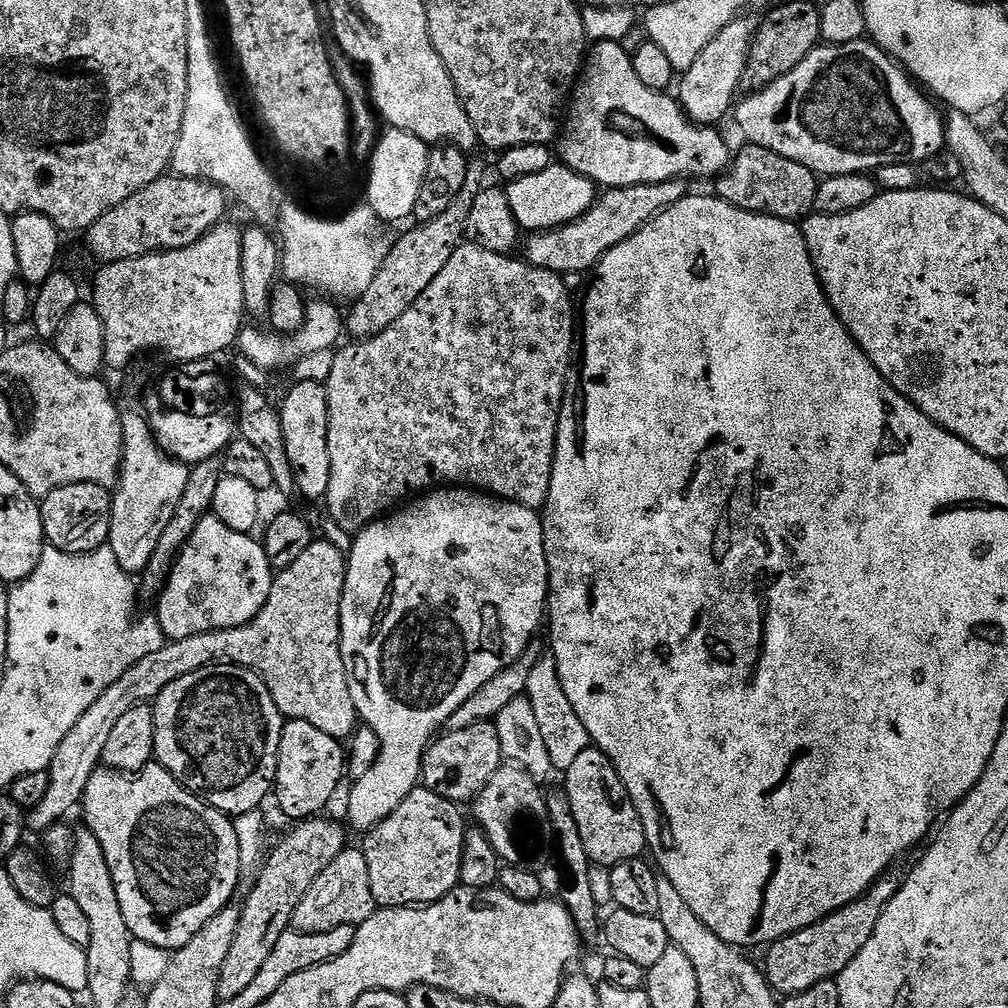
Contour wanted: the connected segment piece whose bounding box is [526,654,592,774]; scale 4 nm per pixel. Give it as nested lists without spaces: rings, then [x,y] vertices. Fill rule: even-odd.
[[[551,654],[541,656],[539,662],[534,666],[534,670],[530,670],[530,682],[526,682],[526,695],[530,706],[534,709],[538,727],[546,742],[546,751],[550,753],[553,769],[560,774],[568,772],[570,766],[574,766],[574,761],[582,754],[582,750],[586,750],[592,744],[592,739],[586,726],[582,726],[582,718],[578,718],[578,714],[574,714],[574,706],[570,706],[570,698],[566,698],[566,690],[562,690],[562,678],[558,678],[556,659]]]

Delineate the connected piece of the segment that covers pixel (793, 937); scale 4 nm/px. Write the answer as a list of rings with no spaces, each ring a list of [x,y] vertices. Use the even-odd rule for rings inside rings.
[[[892,875],[874,881],[866,892],[850,902],[850,906],[842,906],[842,910],[814,922],[814,926],[806,926],[767,945],[762,971],[772,991],[781,997],[793,996],[802,994],[802,990],[810,990],[810,986],[818,986],[818,982],[839,978],[842,970],[858,958],[862,946],[870,942],[870,934],[874,934],[874,926],[878,926],[882,910],[886,910],[890,898],[894,898],[900,889],[901,877]]]

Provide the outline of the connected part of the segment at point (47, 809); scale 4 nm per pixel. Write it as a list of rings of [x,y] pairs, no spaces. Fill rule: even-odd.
[[[313,539],[310,546],[306,546],[304,553],[290,566],[279,569],[275,573],[270,598],[266,598],[266,606],[262,606],[259,614],[253,618],[249,624],[243,624],[230,630],[218,630],[217,632],[207,632],[206,634],[194,634],[190,638],[181,640],[168,640],[158,650],[158,654],[146,654],[142,662],[134,662],[74,722],[74,730],[62,738],[62,746],[52,759],[52,767],[47,774],[50,778],[50,787],[46,790],[42,802],[34,806],[27,813],[26,828],[29,833],[36,832],[42,834],[50,830],[50,826],[61,823],[72,811],[77,811],[78,805],[84,799],[84,791],[90,782],[90,778],[95,774],[96,769],[101,767],[106,742],[110,739],[110,734],[114,730],[114,725],[122,719],[122,714],[129,710],[134,710],[134,706],[139,704],[152,704],[170,682],[178,682],[178,678],[186,678],[186,674],[194,674],[194,670],[208,668],[211,664],[237,664],[240,668],[249,668],[251,672],[257,672],[266,682],[266,690],[270,690],[270,698],[274,698],[274,706],[288,720],[301,720],[310,722],[310,726],[318,726],[318,730],[323,730],[325,734],[330,734],[330,738],[341,742],[347,741],[358,727],[358,717],[354,698],[350,698],[350,686],[346,678],[346,666],[342,662],[342,650],[340,649],[340,611],[342,610],[342,598],[344,597],[344,587],[346,586],[346,574],[348,573],[348,562],[345,553],[340,553],[340,548],[336,544],[331,544],[328,540]]]

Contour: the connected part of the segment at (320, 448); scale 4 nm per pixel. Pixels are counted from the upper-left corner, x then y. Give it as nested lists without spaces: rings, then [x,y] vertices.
[[[304,380],[296,384],[284,396],[284,405],[279,405],[282,422],[282,438],[286,438],[286,454],[290,454],[290,466],[294,466],[296,491],[308,500],[323,501],[330,486],[330,446],[328,445],[328,390],[316,380]]]

